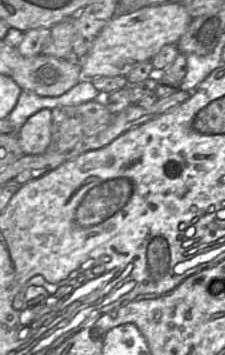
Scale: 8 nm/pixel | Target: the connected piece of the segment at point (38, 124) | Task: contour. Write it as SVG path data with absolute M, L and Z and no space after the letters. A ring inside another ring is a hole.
M42 109L30 116L18 133L24 155L39 155L46 151L51 141L52 111Z

